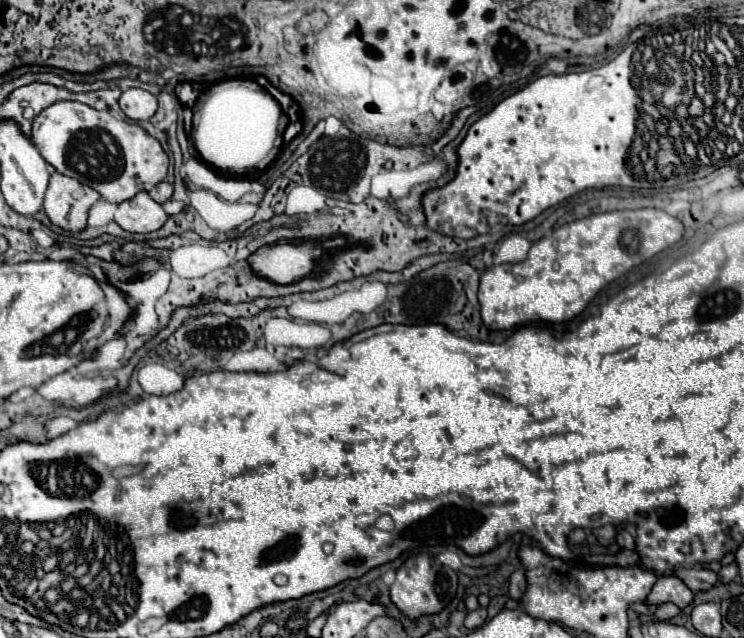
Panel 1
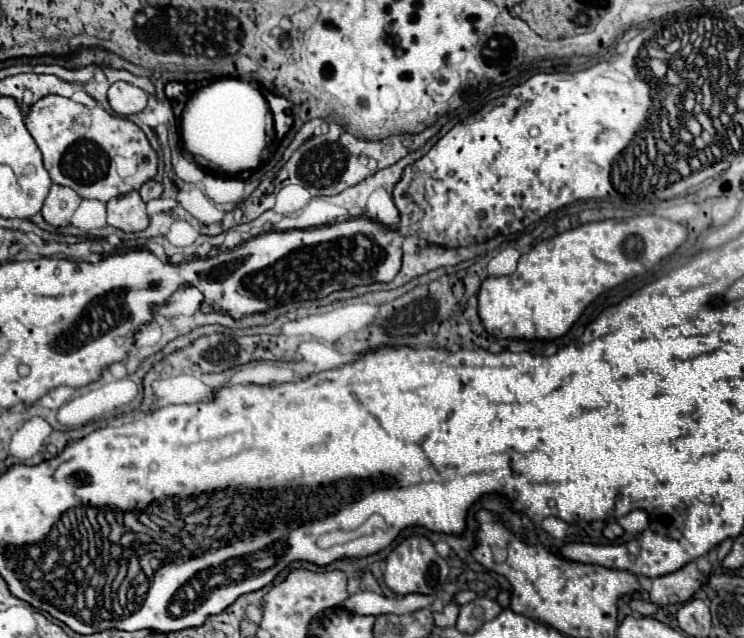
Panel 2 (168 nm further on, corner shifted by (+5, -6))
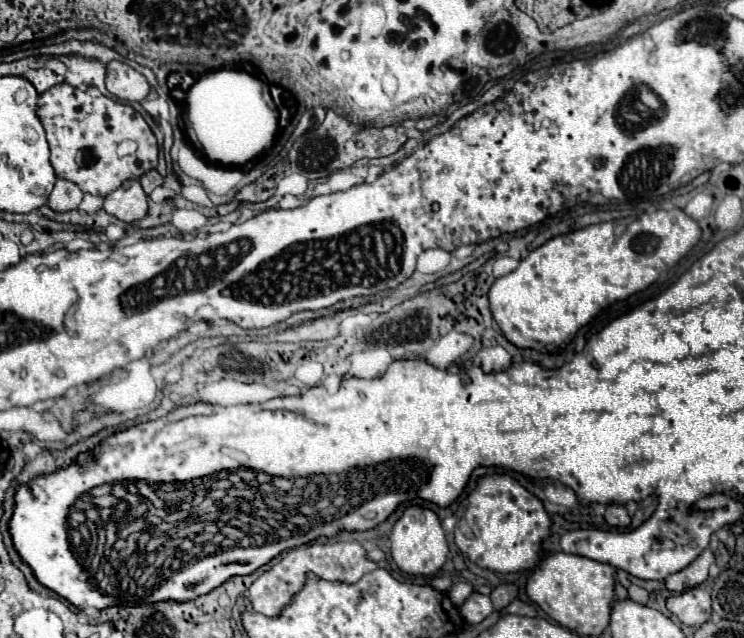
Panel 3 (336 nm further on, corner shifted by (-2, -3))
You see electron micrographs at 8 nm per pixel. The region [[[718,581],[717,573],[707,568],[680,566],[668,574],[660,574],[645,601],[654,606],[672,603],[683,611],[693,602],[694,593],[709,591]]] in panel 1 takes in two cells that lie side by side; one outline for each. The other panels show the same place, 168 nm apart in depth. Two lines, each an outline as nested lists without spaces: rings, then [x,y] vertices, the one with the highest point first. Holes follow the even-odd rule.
[[[680,566],[669,571],[668,574],[680,578],[692,590],[692,593],[709,591],[719,581],[716,572],[704,567],[698,569],[697,566]]]
[[[660,574],[645,598],[646,604],[660,606],[666,603],[676,605],[681,611],[693,602],[695,594],[676,576]]]

